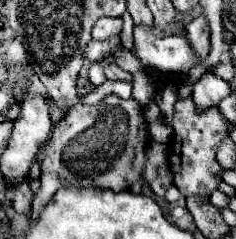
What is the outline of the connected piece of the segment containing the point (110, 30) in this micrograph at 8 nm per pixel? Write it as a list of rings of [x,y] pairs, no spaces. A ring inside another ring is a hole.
[[[102,17],[98,19],[98,23],[92,29],[92,37],[96,41],[104,41],[112,35],[120,35],[122,31],[122,19],[120,17]]]

